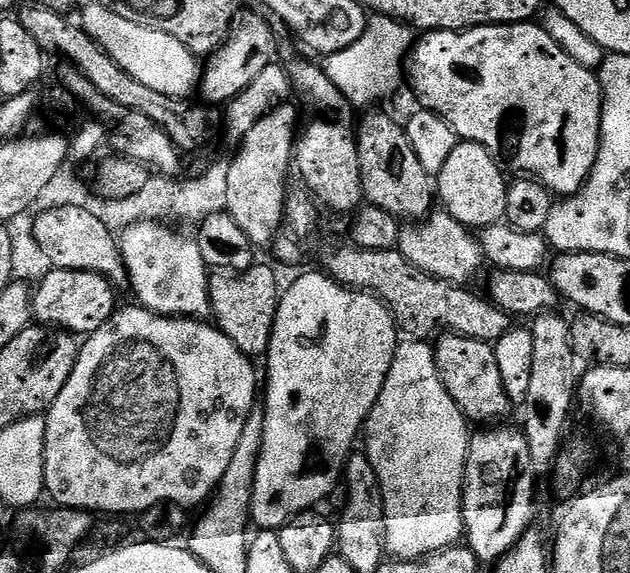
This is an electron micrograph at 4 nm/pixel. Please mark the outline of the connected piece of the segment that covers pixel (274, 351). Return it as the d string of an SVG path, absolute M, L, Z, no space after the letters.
M323 271L308 272L301 280L296 280L292 285L283 289L280 305L276 311L276 321L272 337L268 343L266 361L268 360L268 393L263 393L262 407L264 409L264 441L262 454L258 458L258 470L254 478L254 494L252 495L252 510L250 520L257 529L279 530L287 520L292 520L299 512L306 512L323 505L328 499L332 489L337 487L344 471L348 457L353 455L358 437L365 427L372 408L378 402L378 394L382 394L382 386L386 382L386 374L390 374L390 366L394 362L394 354L398 343L398 329L392 320L387 305L377 299L373 293L355 291L344 287L329 278Z

